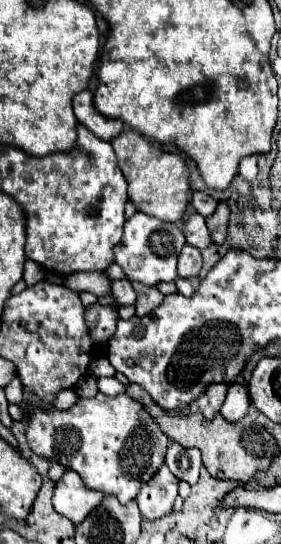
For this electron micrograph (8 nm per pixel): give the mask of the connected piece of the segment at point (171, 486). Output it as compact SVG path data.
M163 464L159 468L159 472L147 484L143 484L143 488L137 496L141 514L149 520L157 520L157 518L173 512L173 502L177 498L177 484L179 484L179 480L175 480L175 476Z

